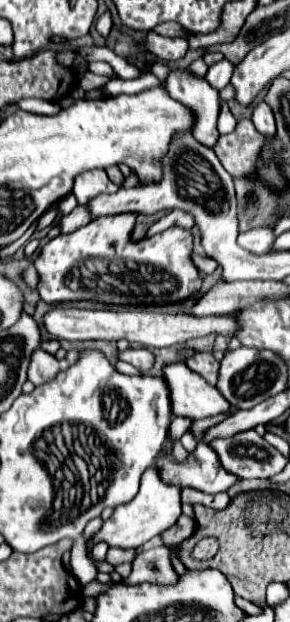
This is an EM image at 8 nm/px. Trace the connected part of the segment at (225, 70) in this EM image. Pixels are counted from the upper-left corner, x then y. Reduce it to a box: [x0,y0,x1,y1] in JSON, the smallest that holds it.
[204,60,234,90]

